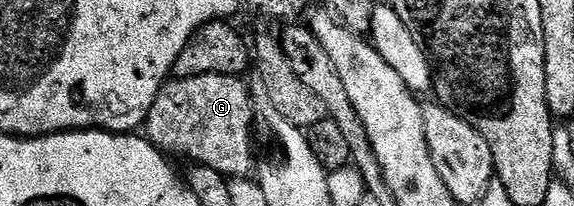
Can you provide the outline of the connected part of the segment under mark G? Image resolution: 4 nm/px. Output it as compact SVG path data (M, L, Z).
M202 74L185 80L172 78L164 83L142 128L148 143L169 157L192 160L188 162L216 170L225 178L248 178L254 172L252 120L254 109L249 85L241 77Z

